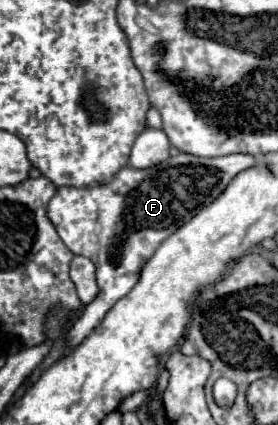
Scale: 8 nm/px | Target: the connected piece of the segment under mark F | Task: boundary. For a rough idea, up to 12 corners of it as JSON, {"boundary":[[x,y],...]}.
{"boundary":[[178,152],[102,186],[58,188],[48,218],[96,264],[66,354],[144,262],[250,154]]}

